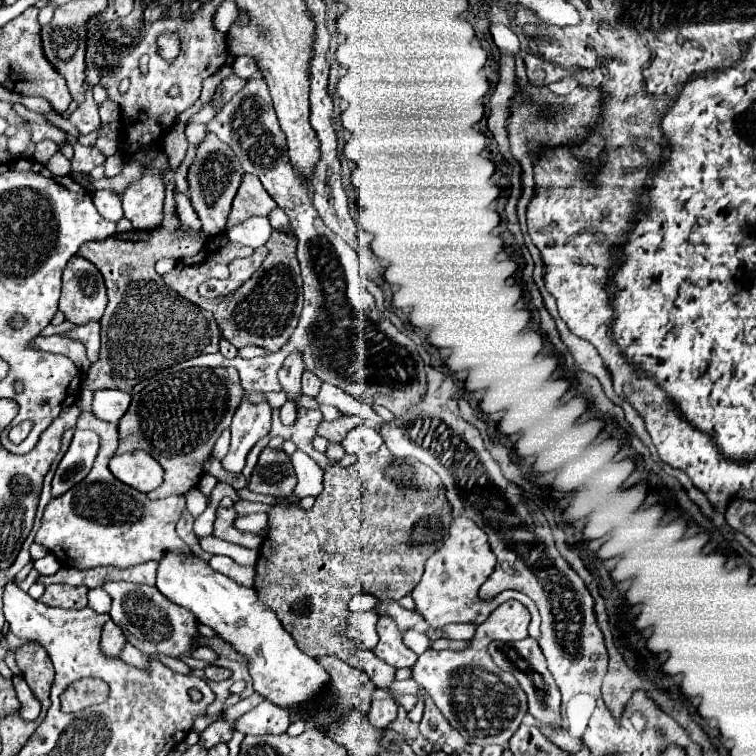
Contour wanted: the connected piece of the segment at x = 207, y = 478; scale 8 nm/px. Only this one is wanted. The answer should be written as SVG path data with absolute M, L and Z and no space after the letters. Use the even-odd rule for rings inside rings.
M204 474L199 483L198 489L208 497L209 503L211 501L212 489L215 487L217 482L218 482L218 480L215 477L209 475L209 474Z

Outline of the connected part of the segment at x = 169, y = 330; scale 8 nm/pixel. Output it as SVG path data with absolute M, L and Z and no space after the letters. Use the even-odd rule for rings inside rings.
M168 183L164 201L166 217L158 229L152 231L132 229L126 233L116 233L102 241L84 243L78 249L80 257L96 265L108 289L108 307L100 319L102 325L100 357L98 363L90 365L84 379L84 387L88 387L90 391L120 389L130 393L132 387L140 381L149 380L149 383L152 383L166 377L168 374L164 374L163 371L174 363L198 357L202 353L218 351L220 331L212 313L190 303L174 289L168 289L164 279L154 271L154 263L158 259L180 260L192 257L204 245L204 241L200 241L196 231L184 227L178 221L174 195L176 187ZM178 231L184 231L186 237L178 237Z

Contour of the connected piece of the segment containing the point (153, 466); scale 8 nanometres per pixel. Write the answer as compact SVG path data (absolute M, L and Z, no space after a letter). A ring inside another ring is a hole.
M132 451L124 455L114 455L108 463L108 469L126 485L150 493L162 483L162 467L144 451Z

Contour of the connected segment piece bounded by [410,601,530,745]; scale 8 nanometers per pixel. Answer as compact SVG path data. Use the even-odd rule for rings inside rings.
M506 601L476 629L476 635L466 649L428 649L418 657L414 667L410 667L412 679L432 695L436 707L468 743L504 745L520 727L520 721L528 711L526 693L512 673L502 671L492 661L488 655L488 643L490 639L524 639L528 637L528 623L528 609L518 601Z

